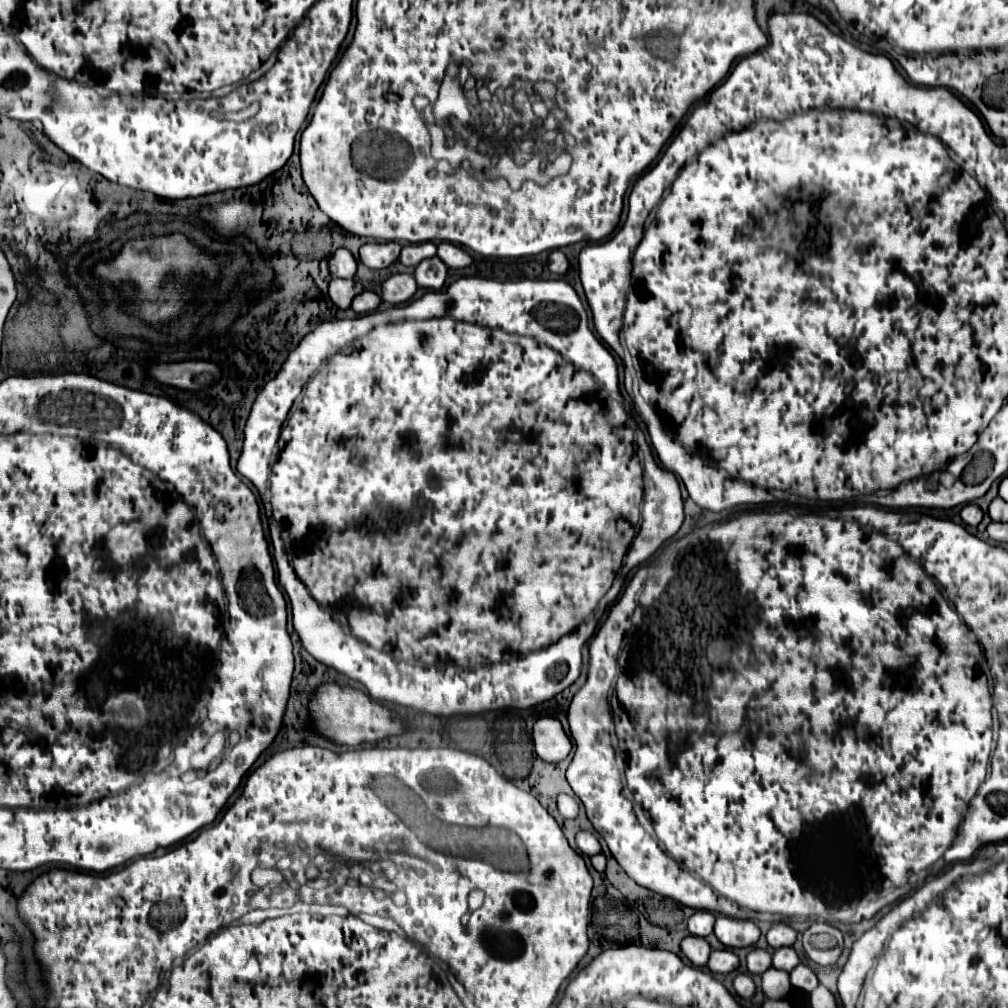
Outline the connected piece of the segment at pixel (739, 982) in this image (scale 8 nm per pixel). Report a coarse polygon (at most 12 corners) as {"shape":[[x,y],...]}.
{"shape":[[737,975],[733,981],[737,995],[751,999],[755,983],[749,975]]}

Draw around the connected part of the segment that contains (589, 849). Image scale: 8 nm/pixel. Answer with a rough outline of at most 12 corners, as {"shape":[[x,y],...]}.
{"shape":[[589,831],[577,833],[577,847],[585,855],[601,853],[597,837]]}

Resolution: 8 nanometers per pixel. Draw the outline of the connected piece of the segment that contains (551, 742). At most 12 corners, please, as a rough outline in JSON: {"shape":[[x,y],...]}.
{"shape":[[555,717],[533,725],[537,755],[547,763],[563,761],[571,741]]}

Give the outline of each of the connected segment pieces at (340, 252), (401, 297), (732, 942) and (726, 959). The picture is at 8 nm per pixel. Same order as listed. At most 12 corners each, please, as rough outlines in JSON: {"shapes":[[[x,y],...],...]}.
{"shapes":[[[349,249],[329,259],[333,277],[355,277],[357,261]],[[391,275],[383,299],[391,305],[409,301],[417,291],[413,275]],[[719,915],[715,935],[725,947],[757,943],[759,927]],[[731,949],[711,953],[713,973],[731,973],[739,967],[739,957]]]}

